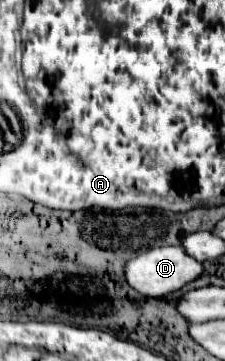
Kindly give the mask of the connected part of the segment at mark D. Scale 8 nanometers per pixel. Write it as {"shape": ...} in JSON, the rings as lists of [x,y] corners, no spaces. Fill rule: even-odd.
{"shape":[[[155,247],[135,259],[131,259],[125,265],[125,275],[127,275],[127,283],[139,291],[145,297],[165,297],[169,293],[175,293],[179,289],[183,289],[185,285],[189,285],[191,281],[195,281],[197,277],[203,275],[203,265],[199,261],[195,261],[191,255],[185,253],[185,249],[181,247]]]}

